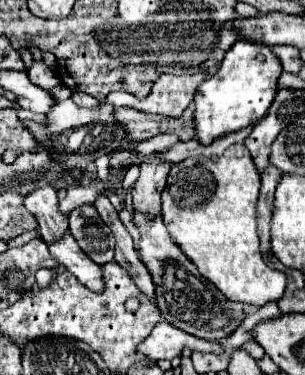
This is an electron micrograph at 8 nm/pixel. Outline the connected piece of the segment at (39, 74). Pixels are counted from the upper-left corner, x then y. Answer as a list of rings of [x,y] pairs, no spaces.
[[[33,62],[31,68],[27,70],[27,74],[29,74],[29,80],[43,90],[51,90],[53,86],[61,84],[61,78],[53,70],[49,70],[45,66],[45,62]]]

